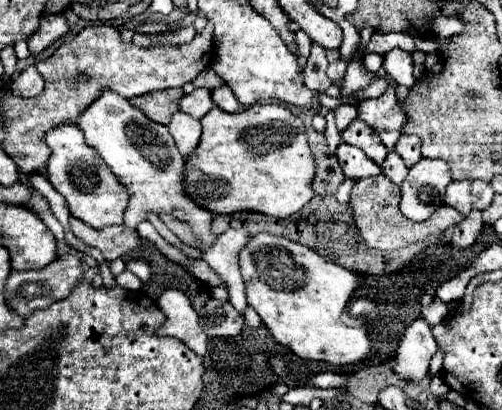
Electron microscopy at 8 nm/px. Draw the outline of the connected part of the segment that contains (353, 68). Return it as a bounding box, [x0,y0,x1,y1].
[341,51,377,101]

